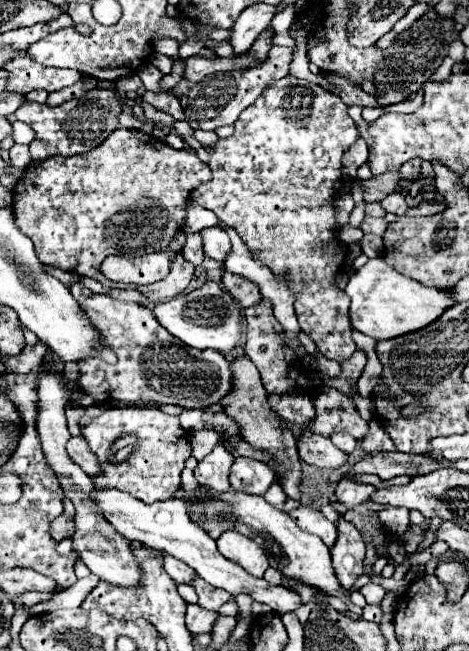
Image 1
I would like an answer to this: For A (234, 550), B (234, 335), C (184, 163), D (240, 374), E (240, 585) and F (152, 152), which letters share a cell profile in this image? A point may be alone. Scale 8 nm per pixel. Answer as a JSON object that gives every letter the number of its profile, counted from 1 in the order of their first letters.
{"A":1,"B":2,"C":3,"D":4,"E":5,"F":3}

